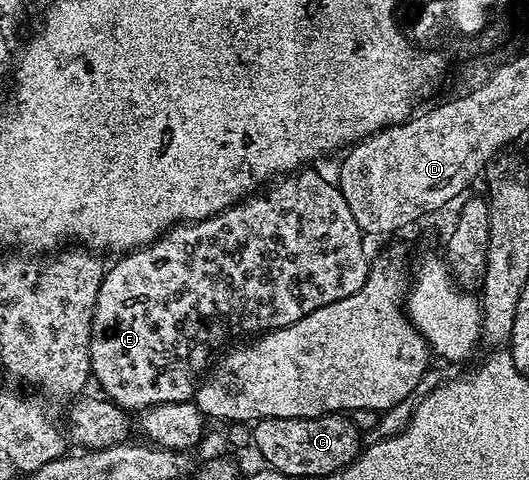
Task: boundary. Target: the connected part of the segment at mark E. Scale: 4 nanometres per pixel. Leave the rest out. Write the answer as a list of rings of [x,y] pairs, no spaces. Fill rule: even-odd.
[[[303,167],[297,173],[291,173],[273,182],[272,187],[263,188],[232,207],[211,217],[205,217],[202,221],[179,223],[174,228],[167,229],[151,245],[119,256],[115,260],[118,262],[111,269],[109,266],[105,270],[92,319],[90,371],[93,380],[102,384],[101,392],[109,400],[127,411],[135,411],[134,409],[145,411],[151,409],[153,405],[191,400],[198,392],[200,378],[211,364],[210,352],[217,345],[222,345],[233,337],[249,338],[251,335],[269,333],[271,329],[283,329],[328,303],[336,303],[336,299],[348,299],[348,295],[356,295],[356,291],[364,287],[366,276],[370,274],[371,258],[366,257],[366,245],[362,240],[364,240],[363,231],[352,215],[352,207],[348,207],[348,199],[344,199],[344,195],[331,178],[329,181],[328,178],[321,177],[314,167]]]

